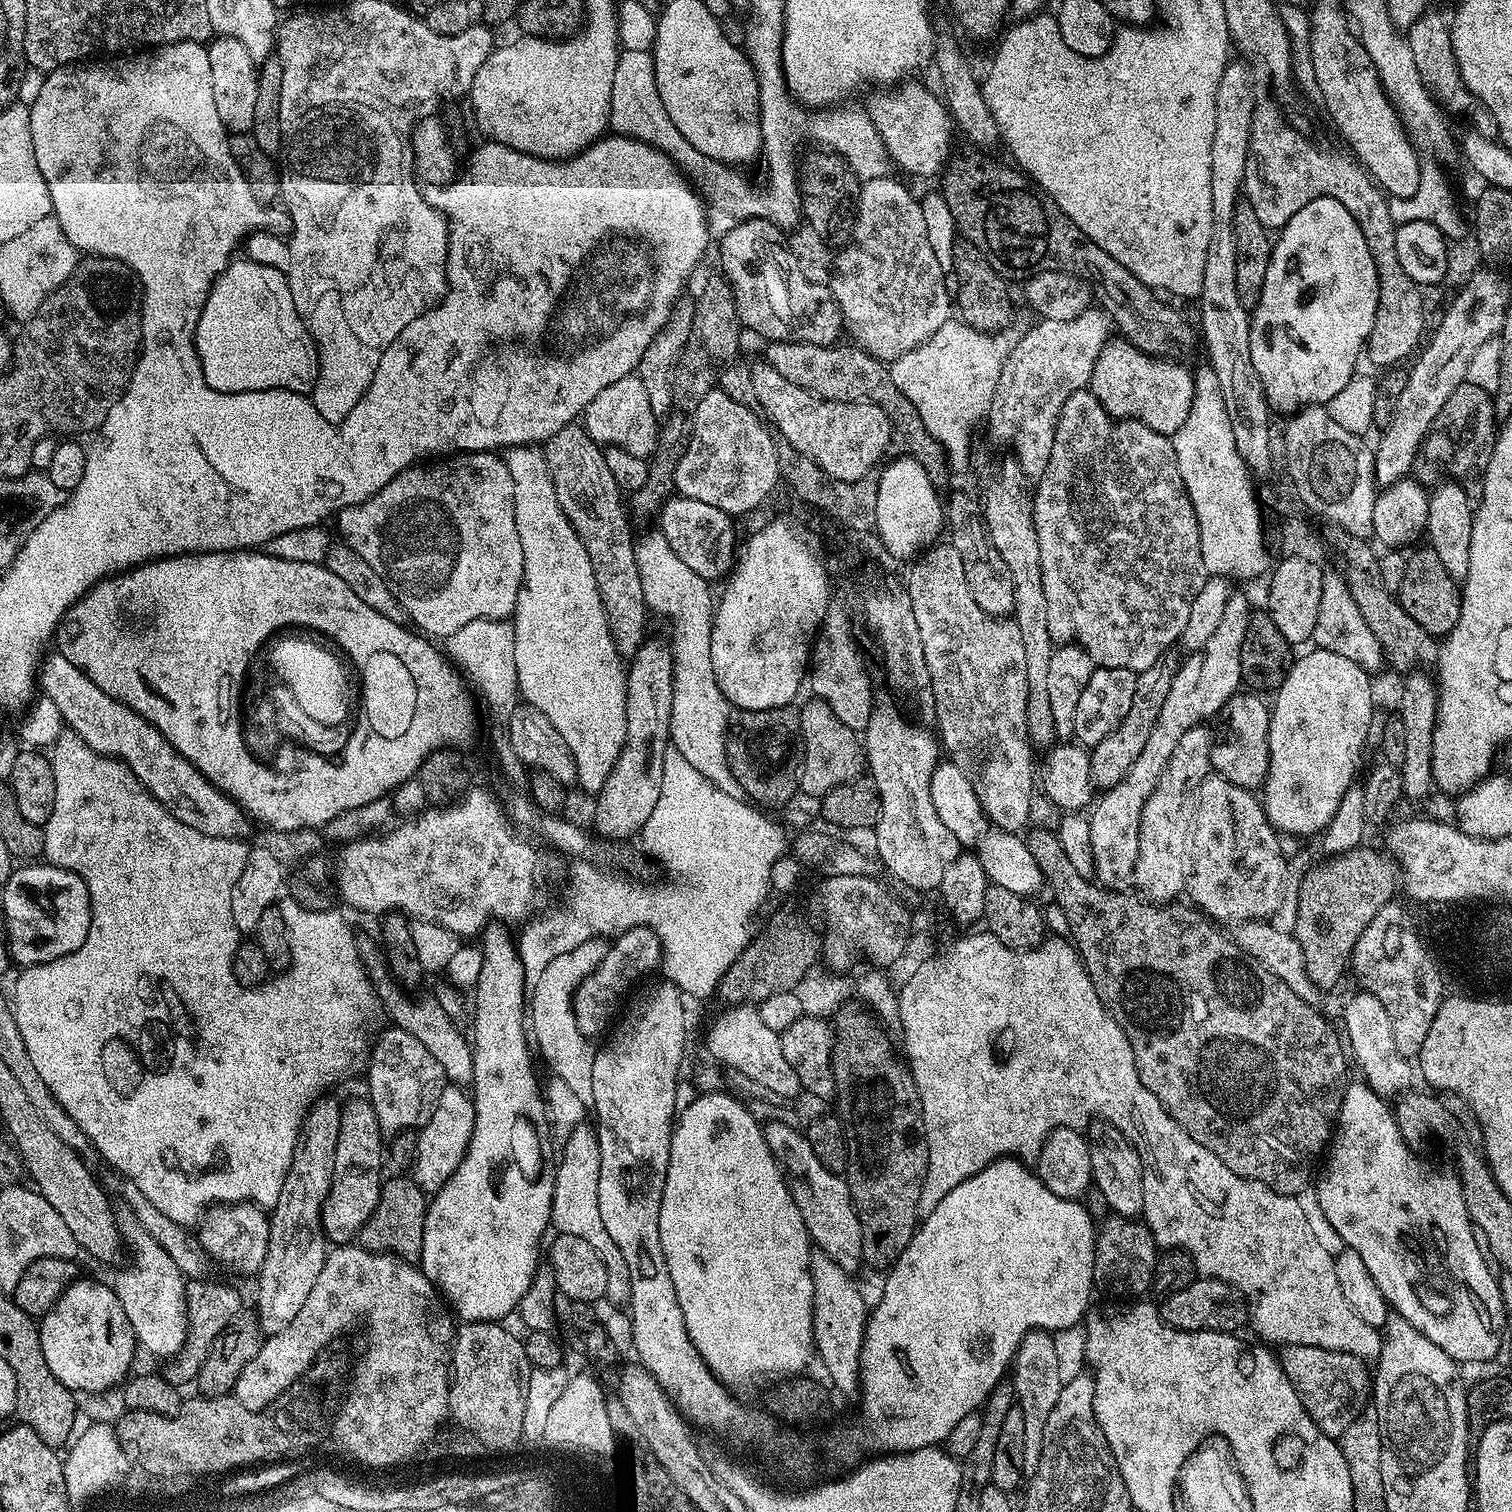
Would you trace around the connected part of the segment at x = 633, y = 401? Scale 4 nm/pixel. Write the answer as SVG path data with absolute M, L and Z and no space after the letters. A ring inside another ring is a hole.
M639 375L618 378L618 382L610 382L606 390L598 390L595 398L584 408L582 426L588 431L588 437L601 446L613 444L645 458L656 451L658 418L654 410L650 410L650 398L642 387Z

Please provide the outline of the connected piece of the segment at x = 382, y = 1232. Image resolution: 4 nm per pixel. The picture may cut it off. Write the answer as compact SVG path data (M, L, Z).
M392 1174L380 1185L378 1202L368 1216L368 1221L360 1227L359 1247L371 1252L386 1252L404 1260L407 1264L419 1265L424 1241L424 1223L428 1213L426 1192L419 1187L415 1179L404 1174Z

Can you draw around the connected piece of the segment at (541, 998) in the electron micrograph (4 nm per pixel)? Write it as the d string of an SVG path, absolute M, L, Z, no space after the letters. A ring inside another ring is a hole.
M593 937L582 942L581 946L576 946L569 953L558 954L558 957L546 966L541 977L538 978L537 985L530 990L528 1000L532 1036L535 1043L536 1040L538 1042L540 1052L550 1068L549 1071L564 1079L588 1112L593 1111L596 1106L593 1084L596 1048L581 1033L572 1006L577 988L605 960L609 947L605 939Z

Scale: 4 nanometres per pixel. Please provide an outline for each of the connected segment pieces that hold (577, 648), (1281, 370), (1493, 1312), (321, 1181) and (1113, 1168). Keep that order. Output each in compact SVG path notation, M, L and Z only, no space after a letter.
M515 446L508 448L502 459L514 482L514 518L524 559L524 583L520 585L514 613L519 695L542 710L542 714L554 722L554 730L562 734L566 746L570 746L579 787L599 794L626 738L626 666L608 629L602 598L594 582L594 566L590 566L590 554L586 554L574 526L570 526L562 506L558 506L558 494L554 494L554 482L543 451L536 446Z
M1319 196L1314 198L1294 218L1290 218L1283 228L1279 229L1272 246L1272 257L1270 266L1266 270L1266 282L1262 286L1260 301L1250 312L1250 359L1254 362L1254 370L1258 370L1258 378L1264 387L1264 396L1268 399L1269 405L1280 412L1295 413L1297 410L1309 406L1324 406L1329 400L1346 386L1352 376L1357 375L1356 363L1362 360L1362 353L1365 351L1368 335L1374 326L1374 314L1378 306L1378 274L1374 270L1374 258L1370 258L1370 246L1366 246L1366 238L1362 238L1362 230L1358 230L1358 222L1338 202L1329 196Z
M1363 1082L1349 1083L1348 1087L1344 1089L1340 1114L1336 1117L1332 1139L1326 1149L1326 1159L1323 1161L1323 1164L1325 1163L1324 1169L1322 1169L1322 1164L1318 1172L1318 1179L1315 1181L1317 1184L1314 1184L1318 1206L1322 1210L1322 1214L1326 1214L1326 1222L1330 1222L1330 1226L1334 1226L1334 1230L1338 1230L1345 1245L1353 1248L1362 1258L1362 1262L1366 1262L1366 1270L1370 1270L1370 1274L1374 1274L1374 1282L1378 1282L1378 1290L1382 1290L1389 1307L1397 1315L1406 1318L1406 1322L1410 1322L1410 1326L1414 1326L1414 1330L1426 1334L1426 1338L1430 1338L1430 1342L1434 1342L1434 1346L1446 1350L1446 1354L1452 1360L1457 1362L1465 1360L1468 1364L1480 1364L1483 1360L1492 1360L1499 1354L1500 1343L1504 1340L1506 1313L1500 1293L1500 1281L1497 1273L1495 1271L1492 1273L1488 1269L1489 1257L1484 1256L1482 1250L1478 1250L1478 1245L1474 1243L1474 1225L1471 1218L1468 1217L1466 1198L1462 1198L1462 1186L1455 1171L1443 1172L1442 1169L1435 1168L1430 1161L1423 1160L1422 1157L1416 1155L1420 1154L1417 1154L1402 1138L1389 1101L1377 1094L1368 1084Z
M321 1098L309 1108L292 1165L282 1182L282 1194L278 1194L278 1202L270 1209L268 1253L254 1280L257 1284L254 1311L265 1337L286 1330L286 1326L294 1322L294 1314L302 1310L302 1302L306 1302L314 1282L318 1282L318 1274L322 1274L326 1255L322 1217L324 1200L332 1185L341 1110L339 1103L328 1099Z
M1093 1123L1086 1132L1095 1191L1100 1191L1101 1198L1112 1207L1115 1215L1139 1217L1144 1210L1144 1161L1141 1153L1113 1124L1099 1123Z

